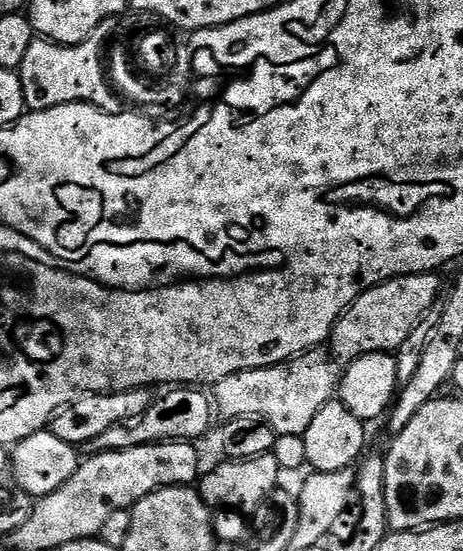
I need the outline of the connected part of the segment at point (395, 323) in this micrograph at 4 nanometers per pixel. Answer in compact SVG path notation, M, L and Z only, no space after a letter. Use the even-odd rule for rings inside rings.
M438 272L405 273L366 289L336 321L329 342L330 352L343 363L370 353L395 353L401 343L409 339L417 323L421 323L424 315L440 300L439 276Z

